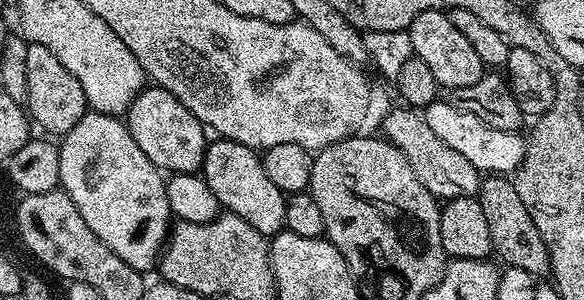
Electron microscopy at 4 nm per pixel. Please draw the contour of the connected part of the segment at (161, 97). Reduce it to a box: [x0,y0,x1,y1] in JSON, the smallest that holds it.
[125,88,209,174]

